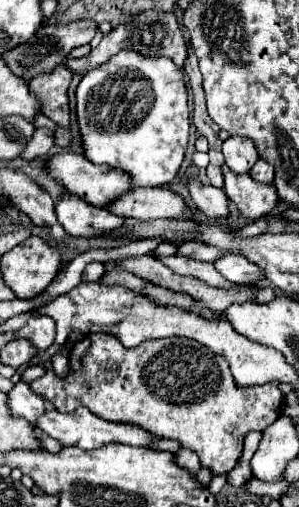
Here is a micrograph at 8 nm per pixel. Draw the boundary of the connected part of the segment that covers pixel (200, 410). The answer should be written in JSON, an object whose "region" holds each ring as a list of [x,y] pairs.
{"region":[[[94,333],[88,335],[84,343],[86,349],[82,351],[78,377],[76,367],[70,367],[70,375],[58,377],[54,373],[52,361],[46,359],[40,363],[46,369],[46,373],[30,385],[32,391],[48,399],[60,413],[70,413],[76,407],[88,407],[94,415],[106,421],[136,423],[154,435],[176,439],[182,443],[182,447],[196,451],[200,455],[202,467],[212,469],[214,475],[222,475],[234,469],[240,457],[244,435],[248,435],[250,431],[264,431],[282,413],[282,391],[276,385],[238,387],[234,383],[232,373],[228,371],[226,359],[222,359],[214,351],[208,351],[208,347],[194,339],[152,339],[140,343],[134,349],[126,349],[114,335]]]}

